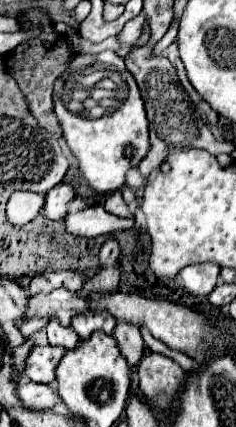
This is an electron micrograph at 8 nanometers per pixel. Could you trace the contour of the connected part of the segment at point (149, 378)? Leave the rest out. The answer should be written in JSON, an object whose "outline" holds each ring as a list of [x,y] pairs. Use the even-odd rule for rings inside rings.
{"outline":[[[151,353],[139,363],[139,391],[157,411],[169,411],[185,377],[187,373],[175,361],[159,353]]]}

